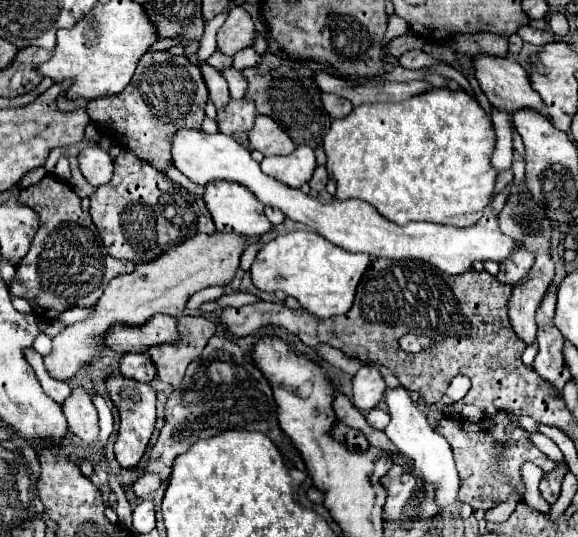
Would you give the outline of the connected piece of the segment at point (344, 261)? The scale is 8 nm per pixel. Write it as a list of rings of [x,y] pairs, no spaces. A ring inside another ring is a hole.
[[[289,231],[271,239],[263,249],[257,253],[251,265],[253,285],[261,291],[285,291],[287,295],[295,297],[303,309],[319,319],[343,315],[353,305],[353,297],[357,285],[365,271],[369,269],[373,257],[371,255],[353,255],[325,237],[313,231]]]

